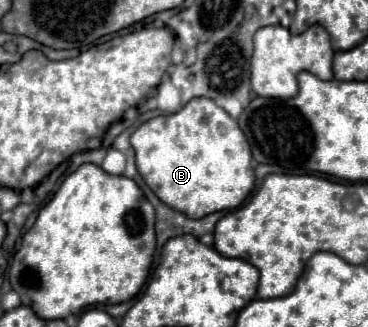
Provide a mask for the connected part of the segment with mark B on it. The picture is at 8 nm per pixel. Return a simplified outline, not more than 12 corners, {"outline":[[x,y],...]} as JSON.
{"outline":[[212,99],[132,133],[136,167],[190,219],[254,187],[248,139]]}

